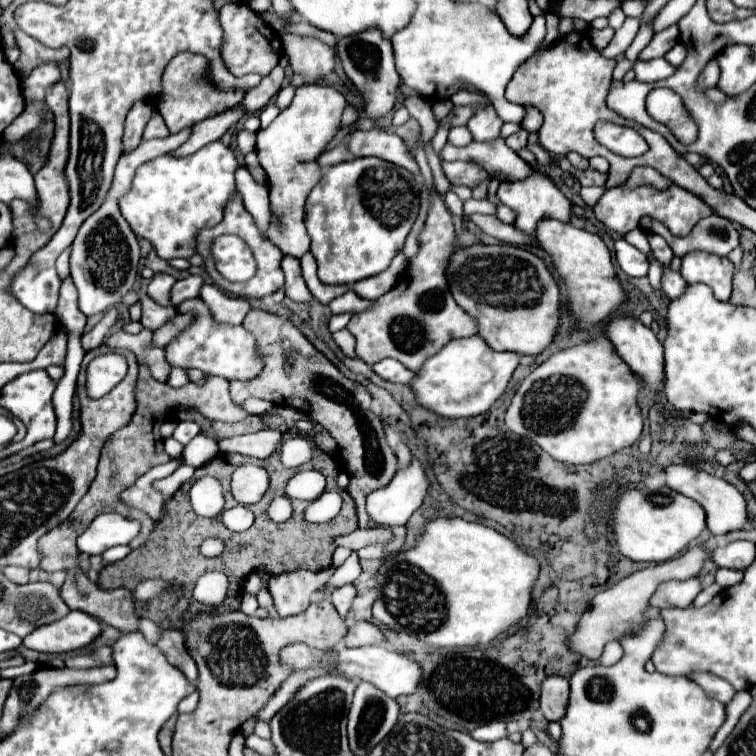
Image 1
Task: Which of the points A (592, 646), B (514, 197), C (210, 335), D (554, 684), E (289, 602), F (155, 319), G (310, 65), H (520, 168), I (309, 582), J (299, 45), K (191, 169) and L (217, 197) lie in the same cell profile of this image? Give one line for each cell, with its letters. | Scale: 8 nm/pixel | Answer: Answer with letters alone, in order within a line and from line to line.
A
B
C
D
E I
F
G J
H
K L

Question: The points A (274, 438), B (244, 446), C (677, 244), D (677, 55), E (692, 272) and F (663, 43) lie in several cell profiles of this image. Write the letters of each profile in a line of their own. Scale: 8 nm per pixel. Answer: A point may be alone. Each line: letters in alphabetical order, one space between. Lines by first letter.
A B
C
D
E
F

